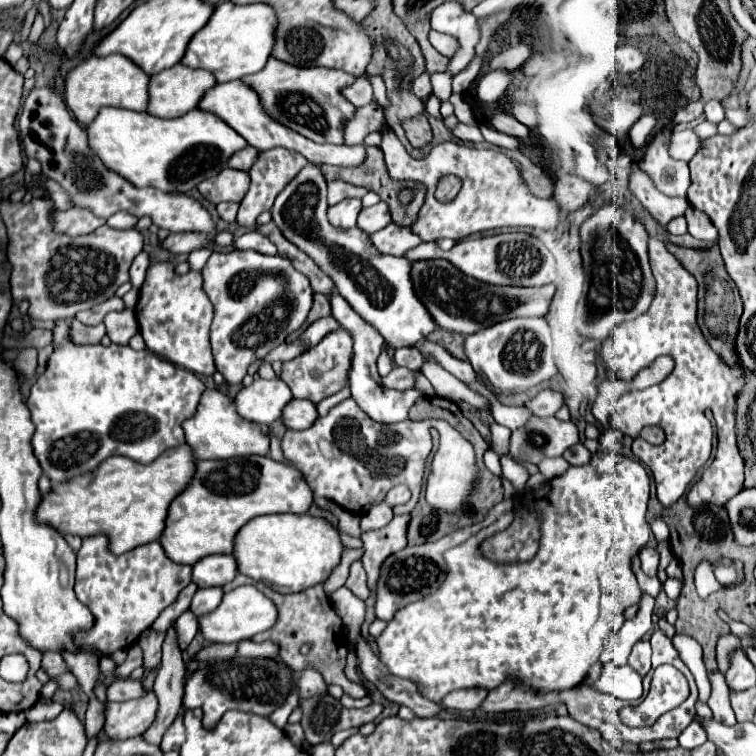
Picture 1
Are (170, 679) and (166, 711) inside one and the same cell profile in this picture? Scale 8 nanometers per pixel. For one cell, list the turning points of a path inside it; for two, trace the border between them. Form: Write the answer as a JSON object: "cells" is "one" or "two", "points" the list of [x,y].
{"cells":"one","points":[[176,694]]}

